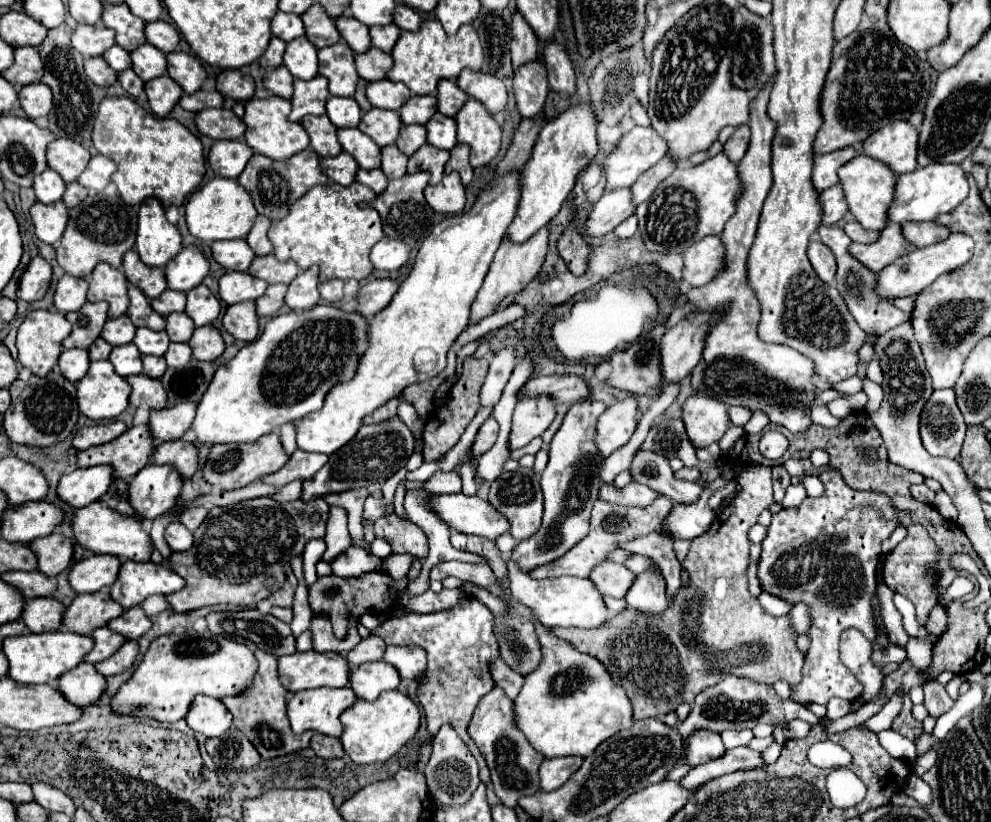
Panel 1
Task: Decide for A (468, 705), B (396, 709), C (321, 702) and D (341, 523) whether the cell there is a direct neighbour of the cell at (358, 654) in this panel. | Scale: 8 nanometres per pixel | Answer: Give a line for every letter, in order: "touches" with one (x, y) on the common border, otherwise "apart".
A: touches (380, 637)
B: apart
C: apart
D: apart

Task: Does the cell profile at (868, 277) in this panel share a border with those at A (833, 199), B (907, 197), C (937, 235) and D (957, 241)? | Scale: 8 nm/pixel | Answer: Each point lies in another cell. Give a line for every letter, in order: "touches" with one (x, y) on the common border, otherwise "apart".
A: touches (831, 225)
B: apart
C: apart
D: touches (875, 286)

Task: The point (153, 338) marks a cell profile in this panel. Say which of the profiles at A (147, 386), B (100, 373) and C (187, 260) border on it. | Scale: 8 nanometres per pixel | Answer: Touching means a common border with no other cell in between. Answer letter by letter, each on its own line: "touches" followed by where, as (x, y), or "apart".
A: apart
B: apart
C: apart

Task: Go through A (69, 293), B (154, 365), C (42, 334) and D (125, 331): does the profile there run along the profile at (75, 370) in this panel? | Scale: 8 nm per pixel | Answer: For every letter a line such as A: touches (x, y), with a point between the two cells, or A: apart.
A: apart
B: apart
C: touches (58, 357)
D: apart

